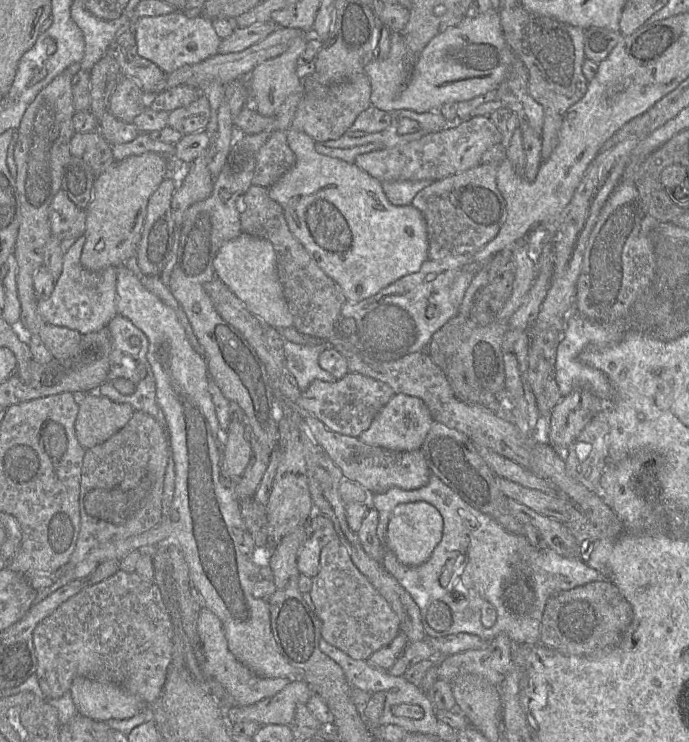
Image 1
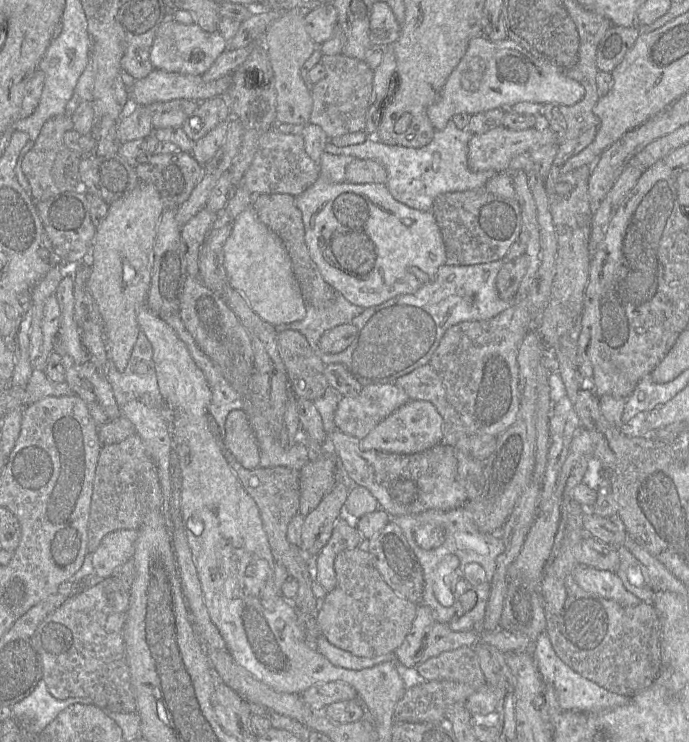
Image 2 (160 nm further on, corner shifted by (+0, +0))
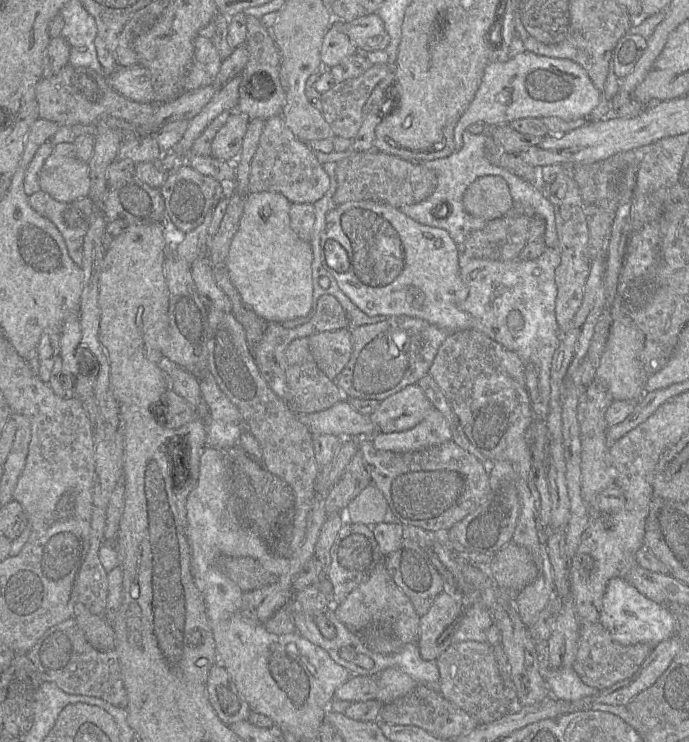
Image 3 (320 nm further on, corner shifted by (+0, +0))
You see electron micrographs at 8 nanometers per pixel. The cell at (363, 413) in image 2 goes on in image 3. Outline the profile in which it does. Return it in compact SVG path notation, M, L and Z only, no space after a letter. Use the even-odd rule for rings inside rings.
M417 384L408 385L382 400L369 417L379 432L401 432L415 427L433 407Z

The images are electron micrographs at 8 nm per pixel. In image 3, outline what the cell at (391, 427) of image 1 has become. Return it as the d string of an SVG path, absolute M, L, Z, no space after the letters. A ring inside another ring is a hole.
M435 407L415 427L401 432L376 433L372 438L377 450L410 452L439 445L451 440L445 417Z

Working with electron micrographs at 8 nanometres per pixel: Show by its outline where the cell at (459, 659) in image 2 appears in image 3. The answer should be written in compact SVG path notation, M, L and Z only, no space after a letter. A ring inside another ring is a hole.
M463 641L450 645L437 659L440 693L472 715L480 724L497 720L514 710L504 695L493 647L488 642Z

